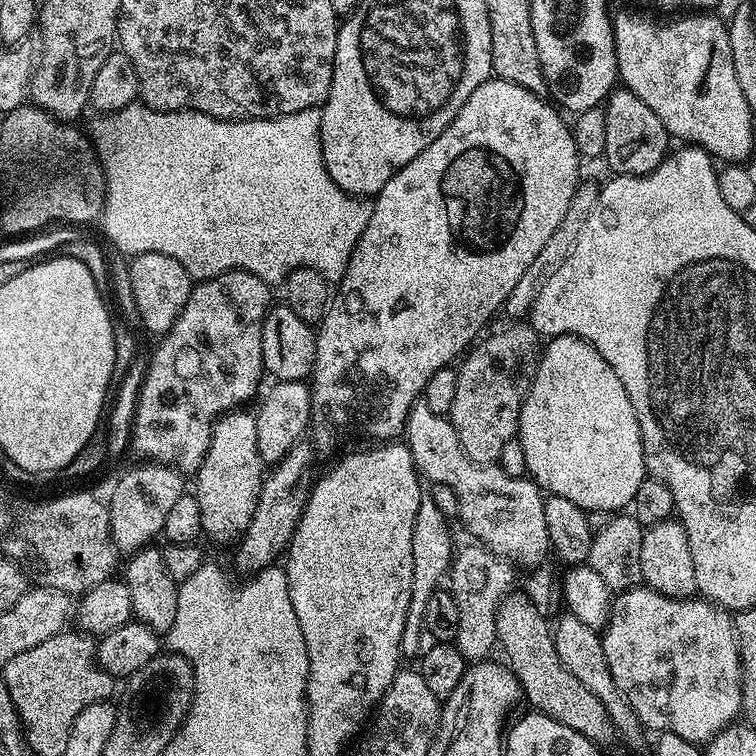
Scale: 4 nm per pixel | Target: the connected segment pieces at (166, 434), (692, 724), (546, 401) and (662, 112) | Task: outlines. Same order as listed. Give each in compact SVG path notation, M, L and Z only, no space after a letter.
M235 268L229 272L218 274L209 280L202 280L193 283L192 292L186 298L186 304L182 306L182 310L178 314L178 318L174 322L174 326L170 326L168 332L163 333L159 337L160 345L156 348L156 353L151 353L148 361L148 371L141 382L140 395L136 400L136 411L133 414L130 435L130 448L140 455L139 459L144 462L155 462L157 464L167 464L184 474L195 473L200 464L206 458L206 450L210 446L210 438L212 437L212 425L220 419L226 412L239 409L256 391L259 393L260 379L265 379L266 373L264 363L262 362L262 326L264 319L268 313L272 300L273 289L266 282L262 282L262 278L258 278L249 272L243 272Z
M635 586L621 591L613 599L612 612L608 615L608 622L602 629L602 639L606 662L610 666L610 674L618 686L618 690L626 698L626 702L632 707L634 714L640 719L640 723L645 729L653 728L653 733L656 734L661 732L678 734L678 738L686 738L691 744L703 746L741 715L740 647L736 641L736 631L732 625L732 616L725 609L703 598L679 600L678 598L670 598L666 594L658 594L647 586Z
M579 334L554 336L543 345L536 376L520 411L518 439L525 451L527 475L545 493L570 498L587 513L606 510L616 514L627 509L646 475L642 434L634 406L630 406L630 394L626 394L626 386L622 386L622 378L614 374L610 362Z
M696 10L691 14L680 14L677 20L655 24L643 20L636 12L620 12L612 16L612 33L616 39L619 83L628 88L666 126L669 137L676 136L688 146L703 148L709 156L720 162L744 162L753 155L752 120L754 113L742 98L742 86L738 86L738 74L734 74L734 58L730 54L730 38L727 23L712 16L711 11Z

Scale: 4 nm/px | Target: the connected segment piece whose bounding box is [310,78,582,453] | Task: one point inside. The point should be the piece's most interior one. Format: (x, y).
(448, 237)

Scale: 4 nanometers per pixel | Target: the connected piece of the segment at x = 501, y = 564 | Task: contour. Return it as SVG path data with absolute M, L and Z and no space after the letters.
M468 542L464 549L453 555L446 584L454 602L458 602L458 634L456 649L465 661L475 662L491 657L496 643L496 611L509 592L513 591L517 569L512 561L495 556L490 549L479 542Z

